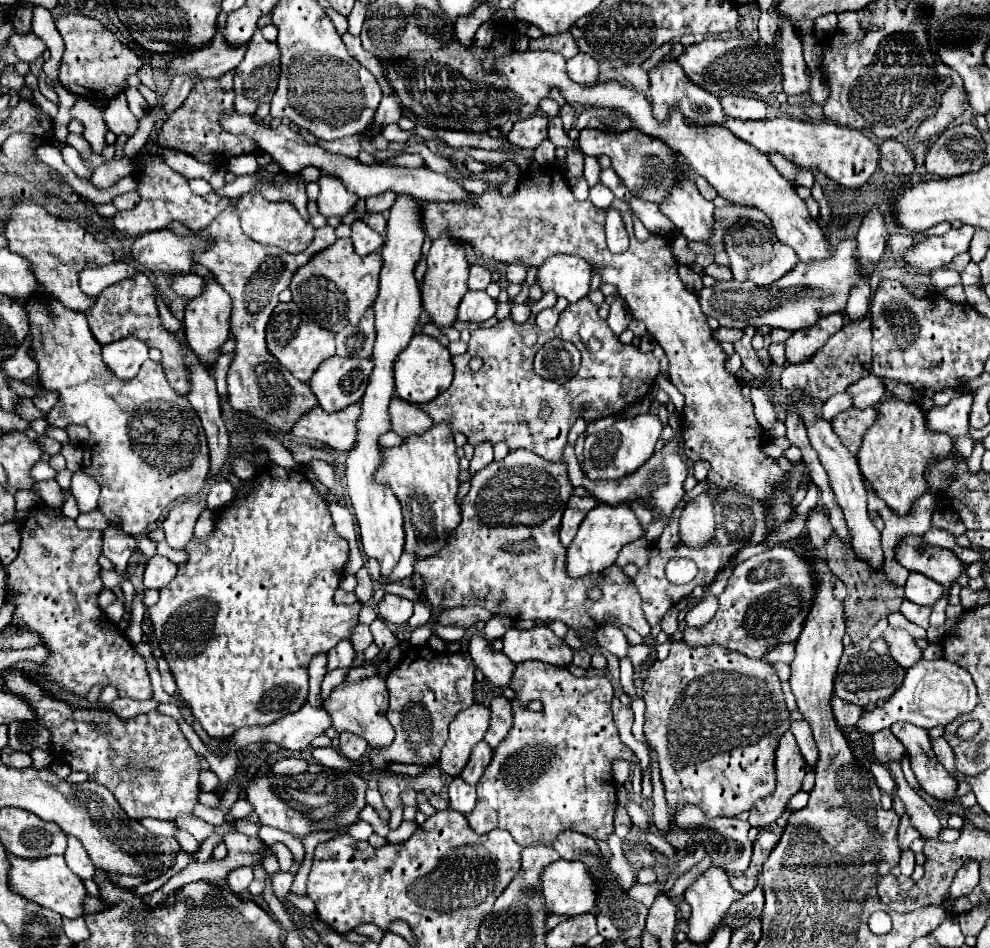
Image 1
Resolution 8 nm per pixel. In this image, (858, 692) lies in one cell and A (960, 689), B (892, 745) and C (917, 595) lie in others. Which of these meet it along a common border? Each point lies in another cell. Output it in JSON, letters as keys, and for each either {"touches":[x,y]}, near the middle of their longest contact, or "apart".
{"A":{"touches":[898,686]},"B":"apart","C":"apart"}

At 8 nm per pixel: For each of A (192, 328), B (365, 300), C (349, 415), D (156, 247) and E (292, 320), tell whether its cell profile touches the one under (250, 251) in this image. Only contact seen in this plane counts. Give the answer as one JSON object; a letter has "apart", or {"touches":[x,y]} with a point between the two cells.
{"A":{"touches":[231,302]},"B":{"touches":[309,259]},"C":{"touches":[300,416]},"D":{"touches":[197,250]},"E":{"touches":[272,352]}}

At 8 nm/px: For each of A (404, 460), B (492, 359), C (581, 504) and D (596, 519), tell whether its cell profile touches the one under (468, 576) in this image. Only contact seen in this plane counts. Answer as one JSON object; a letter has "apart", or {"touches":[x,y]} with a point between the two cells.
{"A":{"touches":[447,537]},"B":{"touches":[536,455]},"C":{"touches":[560,523]},"D":{"touches":[585,575]}}

